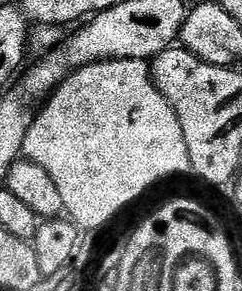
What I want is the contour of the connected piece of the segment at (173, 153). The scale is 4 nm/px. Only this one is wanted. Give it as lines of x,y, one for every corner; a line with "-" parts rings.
138,59
99,61
76,70
72,76
66,78
60,84
59,89
48,98
46,104
37,112
36,118
32,121
30,131
26,135
23,156
46,169
46,174
54,179
55,186
58,187
59,194
62,195
64,213
84,231
100,231
100,228
107,221
114,220
127,205
134,204
151,185
156,185
159,181
166,180
167,177
176,177
179,173
187,174
189,172
188,152
186,151
186,139
182,135
182,123
178,121
174,107
170,107
170,103
164,98
162,91
158,91
158,87
152,82
149,62

